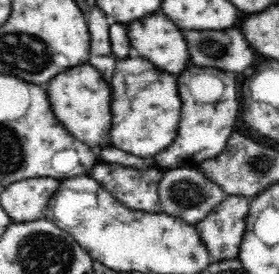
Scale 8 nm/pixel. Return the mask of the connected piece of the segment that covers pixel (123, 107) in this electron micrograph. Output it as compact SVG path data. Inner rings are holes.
M133 55L119 61L115 67L115 75L111 81L113 89L113 103L111 103L111 143L113 147L126 151L127 153L142 157L153 158L157 153L165 151L177 137L177 125L179 125L179 115L181 115L181 98L177 93L177 81L171 73L161 71L161 81L151 83L147 89L139 91L134 95L133 101L129 101L125 95L125 75L131 73L141 73L147 69L155 69L151 61L145 61L141 57L133 59Z

